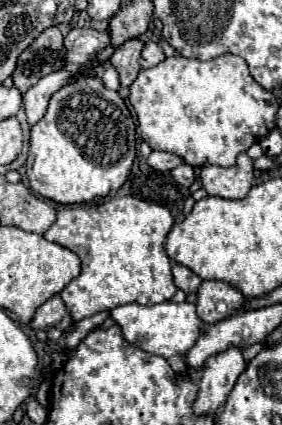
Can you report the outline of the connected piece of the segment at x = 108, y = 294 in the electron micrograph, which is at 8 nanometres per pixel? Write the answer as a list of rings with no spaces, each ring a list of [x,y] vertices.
[[[133,196],[61,208],[55,224],[43,236],[73,250],[81,258],[81,274],[61,294],[73,322],[131,302],[159,304],[171,300],[177,286],[171,274],[171,260],[163,248],[171,228],[173,216],[167,208]]]

